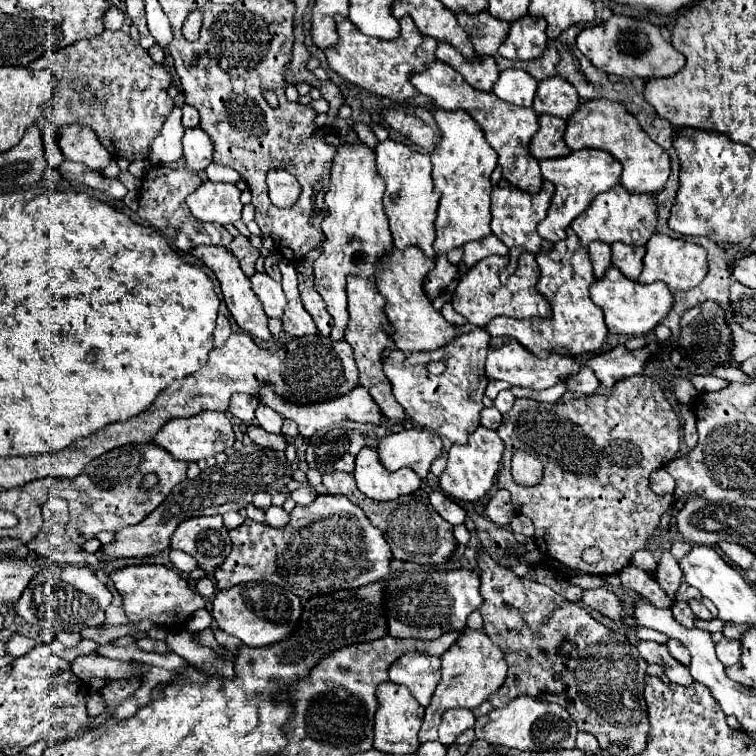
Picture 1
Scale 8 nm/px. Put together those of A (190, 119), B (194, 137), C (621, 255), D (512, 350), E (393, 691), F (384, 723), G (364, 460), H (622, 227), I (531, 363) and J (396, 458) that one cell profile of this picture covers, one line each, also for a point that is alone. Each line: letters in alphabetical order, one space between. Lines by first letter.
A
B
C
D I
E F
G
H
J

